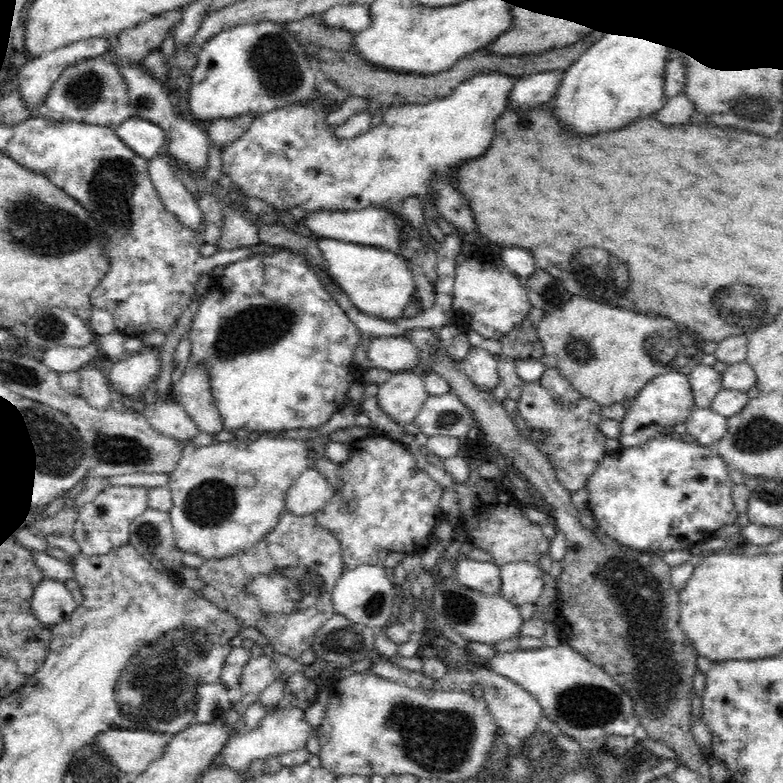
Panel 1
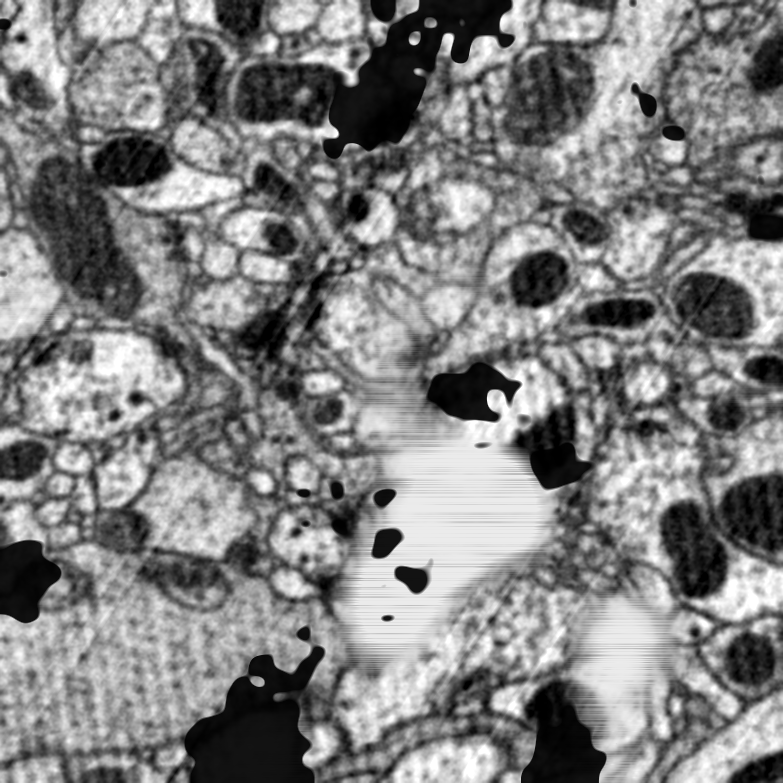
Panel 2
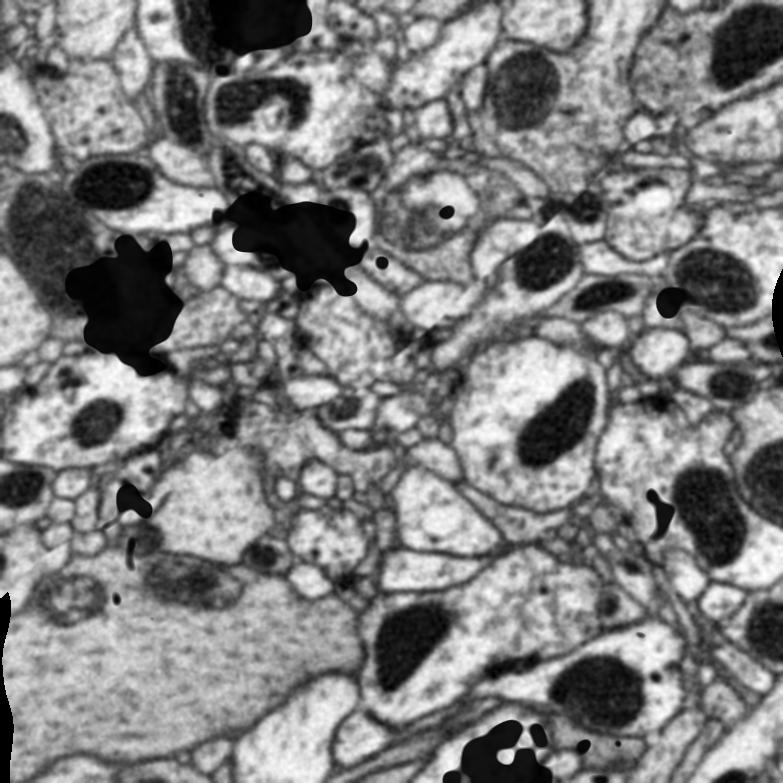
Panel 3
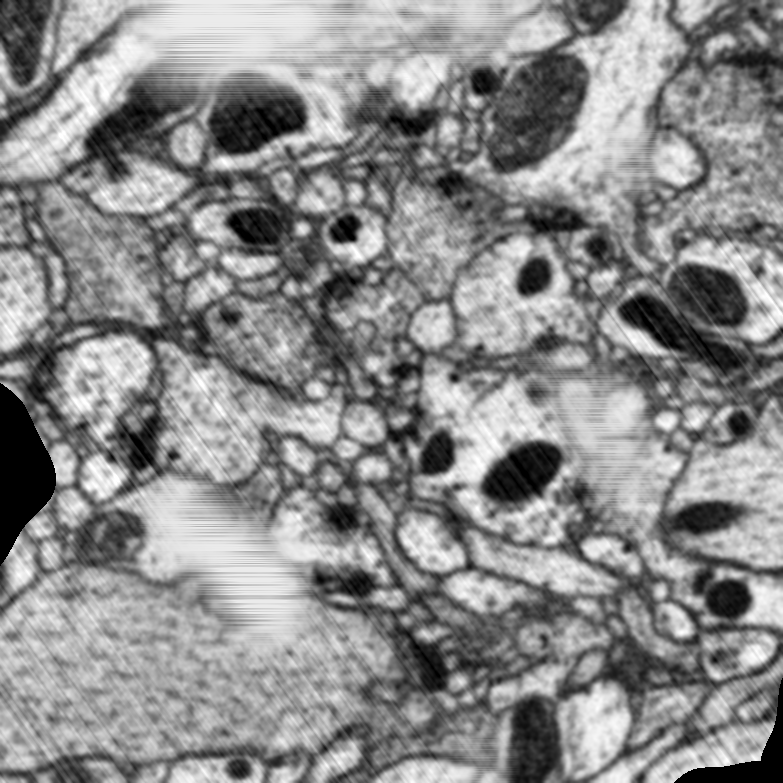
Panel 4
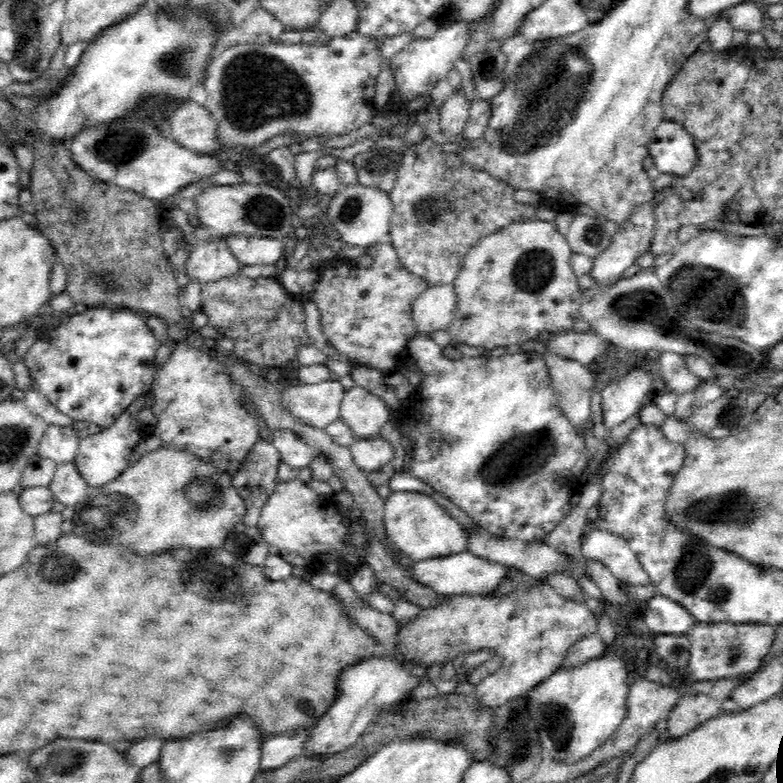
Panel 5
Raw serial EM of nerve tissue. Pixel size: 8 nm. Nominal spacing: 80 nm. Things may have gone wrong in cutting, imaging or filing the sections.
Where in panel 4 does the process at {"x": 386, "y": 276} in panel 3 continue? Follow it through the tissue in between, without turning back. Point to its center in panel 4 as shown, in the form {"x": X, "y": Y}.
{"x": 389, "y": 306}

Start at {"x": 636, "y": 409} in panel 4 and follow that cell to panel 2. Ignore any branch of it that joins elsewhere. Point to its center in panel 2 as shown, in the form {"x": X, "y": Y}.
{"x": 646, "y": 385}

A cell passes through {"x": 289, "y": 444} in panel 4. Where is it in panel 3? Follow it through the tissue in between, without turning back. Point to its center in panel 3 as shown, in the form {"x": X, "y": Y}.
{"x": 317, "y": 479}

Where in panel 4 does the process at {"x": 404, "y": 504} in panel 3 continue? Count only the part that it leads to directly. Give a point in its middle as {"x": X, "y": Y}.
{"x": 429, "y": 545}

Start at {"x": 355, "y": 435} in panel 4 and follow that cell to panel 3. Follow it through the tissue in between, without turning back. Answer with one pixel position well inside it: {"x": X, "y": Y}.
{"x": 398, "y": 414}

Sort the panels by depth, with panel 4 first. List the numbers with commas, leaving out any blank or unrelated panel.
4, 5, 1, 2, 3

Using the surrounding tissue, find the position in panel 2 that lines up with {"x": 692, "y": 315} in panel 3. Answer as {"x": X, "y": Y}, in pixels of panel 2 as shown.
{"x": 686, "y": 340}

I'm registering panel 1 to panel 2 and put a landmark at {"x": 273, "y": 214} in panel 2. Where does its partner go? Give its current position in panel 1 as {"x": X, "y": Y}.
{"x": 454, "y": 624}

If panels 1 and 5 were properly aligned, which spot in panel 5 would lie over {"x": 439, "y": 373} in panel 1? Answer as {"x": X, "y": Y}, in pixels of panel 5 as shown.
{"x": 335, "y": 443}

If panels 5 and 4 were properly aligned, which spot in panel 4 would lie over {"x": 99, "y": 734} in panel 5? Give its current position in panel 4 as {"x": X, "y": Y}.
{"x": 112, "y": 753}

